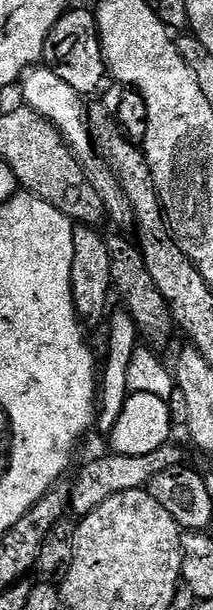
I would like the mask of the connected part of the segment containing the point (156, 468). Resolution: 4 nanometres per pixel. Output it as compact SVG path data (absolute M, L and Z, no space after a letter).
M171 440L164 443L156 452L148 452L145 456L124 456L113 452L106 452L103 458L94 458L78 476L72 480L70 488L70 509L71 515L78 514L79 519L86 518L104 500L112 500L112 496L120 496L120 492L132 492L133 490L144 490L150 485L150 481L160 472L168 472L168 468L176 468L187 461L186 454Z

